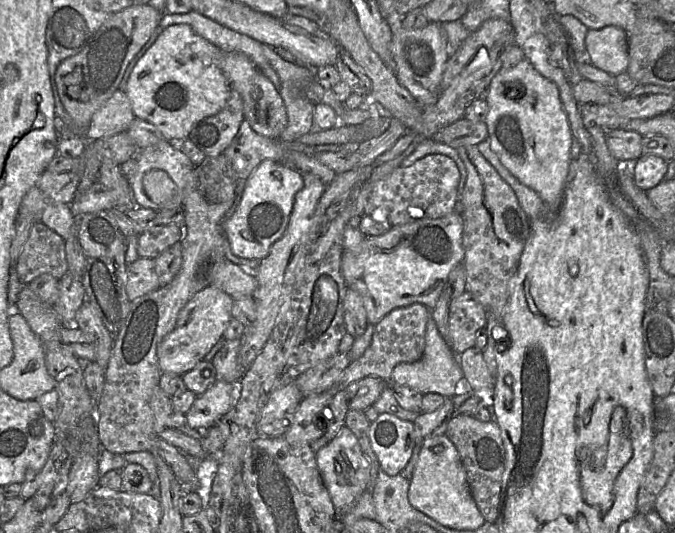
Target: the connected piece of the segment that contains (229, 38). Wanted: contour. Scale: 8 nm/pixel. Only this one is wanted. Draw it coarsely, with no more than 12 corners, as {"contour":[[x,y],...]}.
{"contour":[[196,11],[164,12],[159,26],[189,25],[223,52],[246,55],[280,94],[261,42]]}

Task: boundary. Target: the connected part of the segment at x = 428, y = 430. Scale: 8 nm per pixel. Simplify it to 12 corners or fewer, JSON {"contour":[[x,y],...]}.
{"contour":[[446,398],[432,413],[419,414],[413,423],[416,445],[400,475],[413,477],[423,442],[446,419],[453,402]]}

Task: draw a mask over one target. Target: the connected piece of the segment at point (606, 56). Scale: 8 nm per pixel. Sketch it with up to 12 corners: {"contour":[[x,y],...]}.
{"contour":[[622,28],[589,29],[591,64],[611,75],[627,72],[629,39]]}

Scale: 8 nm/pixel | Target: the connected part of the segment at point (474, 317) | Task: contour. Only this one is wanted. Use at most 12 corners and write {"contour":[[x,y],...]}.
{"contour":[[468,291],[450,302],[456,355],[475,346],[486,311]]}

